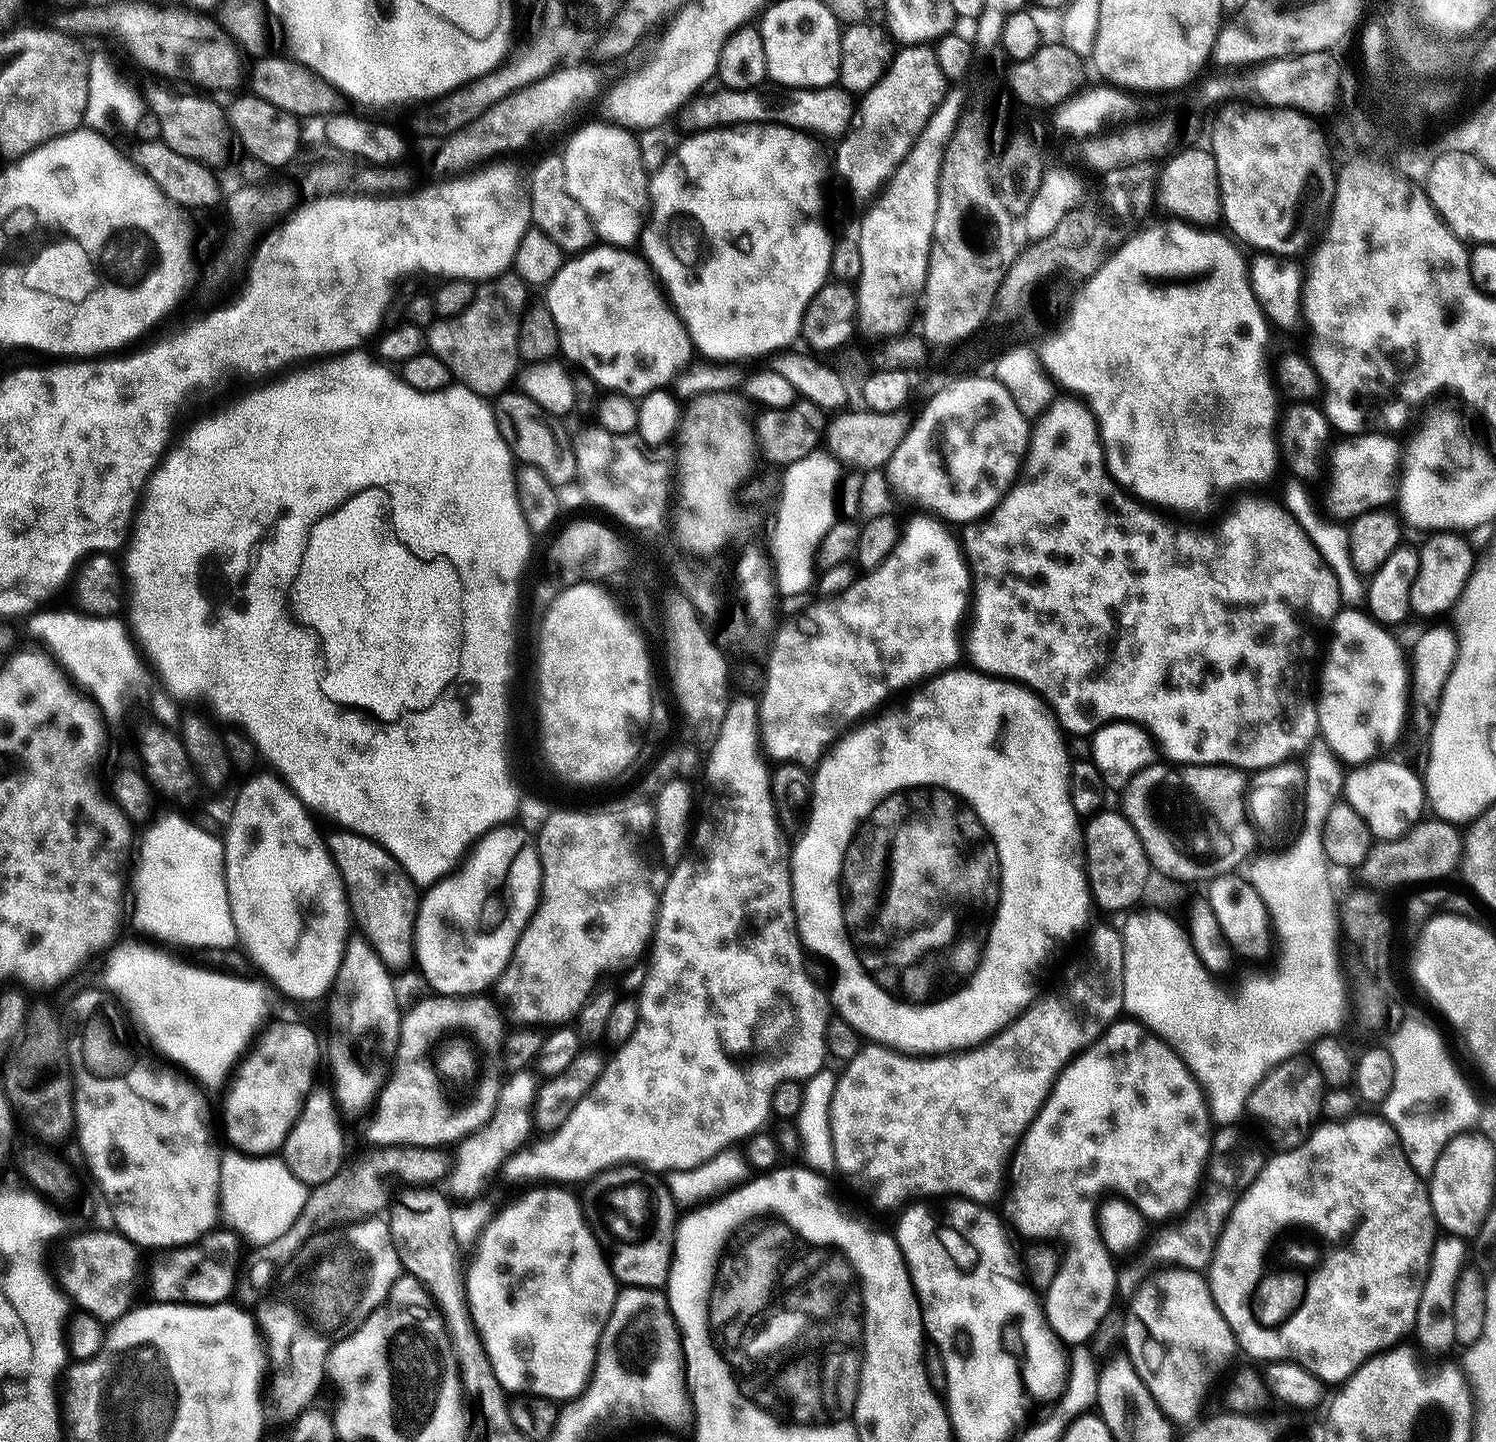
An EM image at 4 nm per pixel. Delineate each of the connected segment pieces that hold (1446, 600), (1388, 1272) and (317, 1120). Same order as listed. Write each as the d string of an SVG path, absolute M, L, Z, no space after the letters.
M1433 531L1424 545L1419 545L1420 561L1418 574L1414 578L1414 586L1410 586L1410 609L1420 616L1440 616L1443 612L1451 613L1455 609L1456 601L1464 593L1466 582L1470 578L1474 567L1472 548L1463 540L1465 538L1459 531Z
M1353 1114L1349 1120L1324 1122L1313 1127L1296 1149L1269 1155L1264 1168L1255 1181L1243 1189L1244 1197L1237 1199L1232 1212L1216 1241L1211 1264L1206 1269L1206 1279L1213 1301L1222 1317L1229 1323L1236 1336L1239 1351L1263 1362L1295 1362L1307 1372L1313 1372L1325 1385L1336 1386L1357 1372L1371 1356L1397 1347L1404 1335L1416 1326L1419 1298L1427 1280L1432 1248L1438 1239L1438 1225L1432 1203L1428 1197L1428 1184L1412 1169L1399 1136L1386 1119L1376 1116Z
M316 1086L308 1093L290 1134L286 1134L282 1149L282 1159L290 1174L309 1186L324 1183L334 1177L346 1161L344 1132L340 1129L341 1113L338 1111L335 1095L325 1088Z

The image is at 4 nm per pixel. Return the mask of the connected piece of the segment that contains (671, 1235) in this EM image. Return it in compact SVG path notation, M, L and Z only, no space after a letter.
M624 1184L621 1188L608 1188L592 1204L590 1223L597 1242L603 1248L612 1272L621 1285L633 1288L663 1289L668 1282L668 1269L672 1267L672 1254L678 1223L678 1205L667 1187L651 1192L644 1184Z

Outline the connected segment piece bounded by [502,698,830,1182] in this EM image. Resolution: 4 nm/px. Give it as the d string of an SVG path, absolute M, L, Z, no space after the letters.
M736 698L729 699L728 709L726 714L722 718L722 726L720 732L716 736L716 741L710 745L710 751L707 754L706 763L702 768L702 775L704 774L704 780L708 783L708 805L704 808L704 813L700 816L700 821L695 821L694 831L690 836L690 851L683 857L676 867L671 869L670 874L672 877L668 880L668 885L662 888L659 893L660 906L656 914L656 926L652 934L650 941L650 955L648 960L648 973L644 976L644 985L640 988L640 996L638 995L638 1003L640 1006L640 1021L638 1026L634 1030L634 1034L627 1040L626 1043L619 1045L615 1049L616 1052L611 1057L607 1057L602 1074L598 1078L598 1082L594 1082L594 1086L589 1092L584 1095L578 1102L578 1106L574 1106L574 1110L570 1110L570 1118L566 1118L566 1122L562 1122L562 1126L557 1132L551 1133L547 1138L540 1138L535 1142L529 1143L527 1146L519 1148L510 1159L508 1159L502 1169L502 1176L505 1176L508 1180L536 1180L532 1182L568 1182L564 1180L588 1180L591 1176L596 1176L599 1172L607 1170L611 1164L641 1164L644 1168L649 1168L652 1172L661 1172L661 1174L667 1174L669 1172L681 1172L687 1168L697 1168L702 1162L706 1162L710 1158L714 1158L722 1151L731 1149L736 1146L736 1143L747 1141L748 1137L756 1135L765 1127L764 1124L767 1120L770 1120L770 1113L772 1111L772 1095L774 1094L774 1086L778 1086L782 1082L787 1080L799 1080L801 1082L807 1081L808 1077L814 1075L814 1073L821 1071L825 1067L824 1060L826 1061L826 1026L830 1019L830 1000L824 992L815 984L814 981L808 977L808 968L804 965L804 956L806 957L805 949L800 943L800 932L796 929L796 911L792 905L792 869L790 867L790 852L786 847L784 848L784 840L780 837L780 824L778 819L778 813L776 810L776 803L772 800L772 778L770 775L769 765L764 765L765 757L762 755L762 745L760 743L760 710L755 699L753 700L736 700Z

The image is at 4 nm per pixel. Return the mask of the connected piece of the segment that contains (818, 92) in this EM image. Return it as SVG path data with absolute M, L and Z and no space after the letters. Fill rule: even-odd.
M725 88L693 96L678 113L685 133L708 132L711 128L730 128L742 124L781 124L817 137L843 137L854 120L854 96L845 88L784 88L777 96L763 96L751 88ZM853 100L853 104L852 104Z

